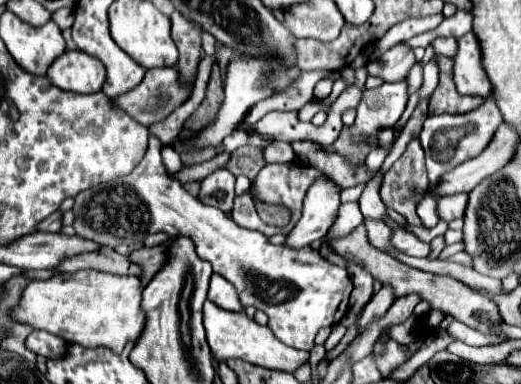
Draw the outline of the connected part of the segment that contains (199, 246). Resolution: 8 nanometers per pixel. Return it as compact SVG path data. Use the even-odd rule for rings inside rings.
M152 134L148 142L146 156L134 172L120 182L98 184L74 196L72 226L76 234L110 248L118 244L138 246L146 236L156 232L166 232L170 238L180 234L190 236L198 256L208 260L212 270L236 288L240 304L266 312L268 328L280 342L298 350L312 350L316 332L324 326L338 324L348 310L348 298L354 286L346 268L330 264L312 246L276 246L270 244L262 232L240 228L230 216L186 192L186 188L166 172L160 156L162 142Z

